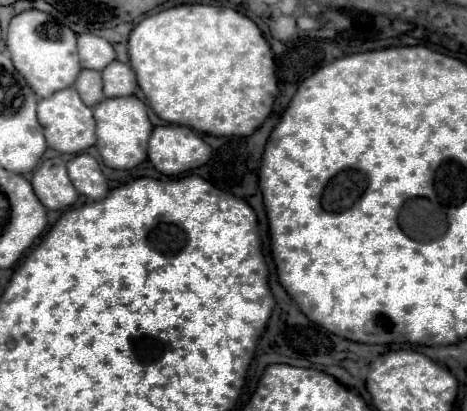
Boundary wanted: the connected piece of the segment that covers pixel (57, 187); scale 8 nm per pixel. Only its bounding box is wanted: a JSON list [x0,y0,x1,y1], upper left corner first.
[32,157,78,209]

